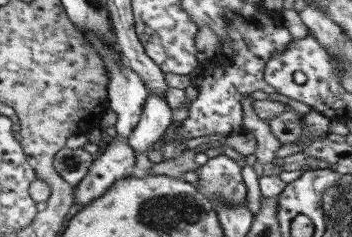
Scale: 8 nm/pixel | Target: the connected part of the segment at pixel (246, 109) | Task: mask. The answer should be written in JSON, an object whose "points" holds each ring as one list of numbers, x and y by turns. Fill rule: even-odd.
{"points":[[253,97,242,98,242,111,244,112,244,127,252,132,257,138,257,149,255,152,256,162,272,163,281,142,274,136,268,121,258,117,252,107]]}

